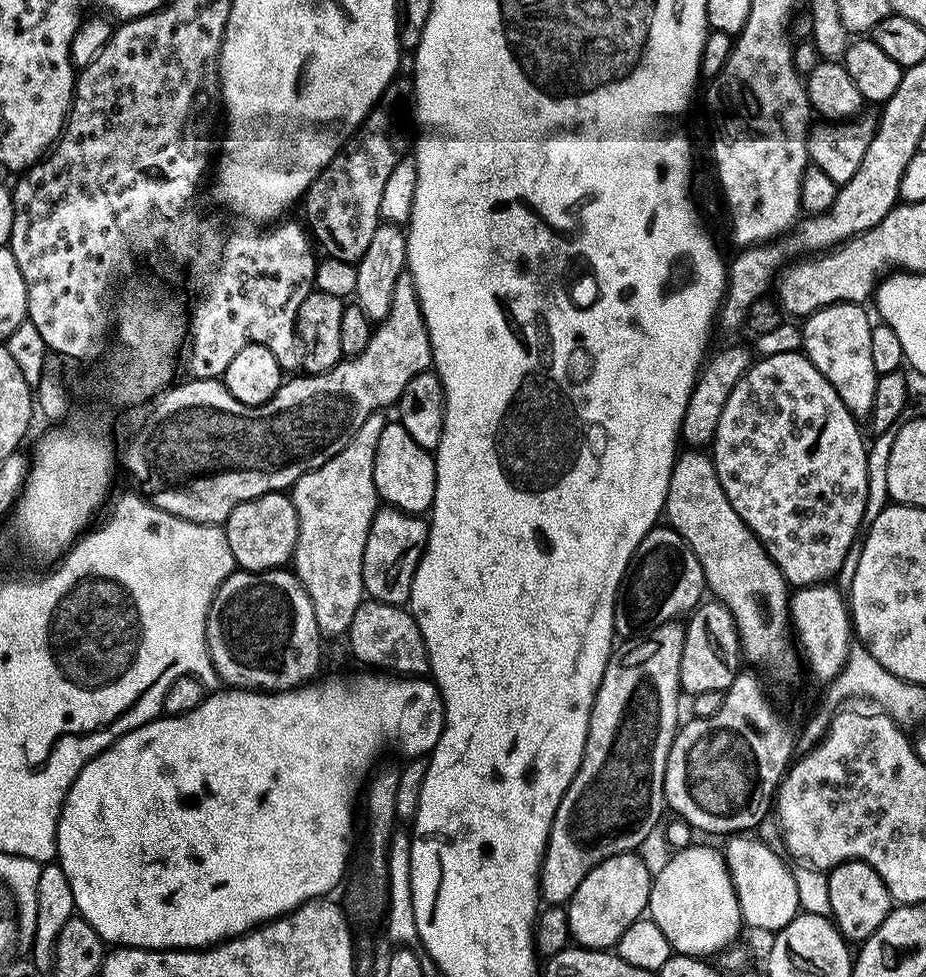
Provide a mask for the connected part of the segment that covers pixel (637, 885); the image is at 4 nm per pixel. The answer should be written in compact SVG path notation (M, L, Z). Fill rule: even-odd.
M636 852L614 854L614 858L606 858L598 866L578 882L578 890L567 902L568 925L572 931L571 939L582 948L599 948L601 950L615 949L617 942L626 934L626 930L645 915L652 889L653 869L648 869L646 861Z

